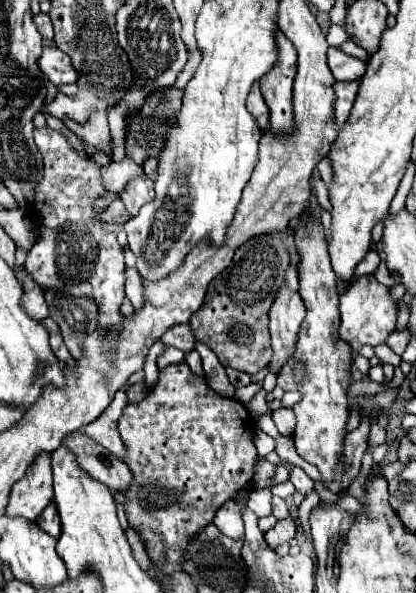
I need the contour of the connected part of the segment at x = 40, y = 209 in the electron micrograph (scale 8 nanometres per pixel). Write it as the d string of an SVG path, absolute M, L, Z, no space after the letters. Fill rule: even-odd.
M50 127L36 129L34 139L44 157L44 177L36 187L36 199L32 203L40 239L28 253L24 267L40 287L60 287L74 297L92 297L100 311L98 325L120 323L126 265L116 235L104 231L104 223L94 221L98 211L92 209L92 201L106 193L100 181L100 167L90 157L78 157L66 137Z

